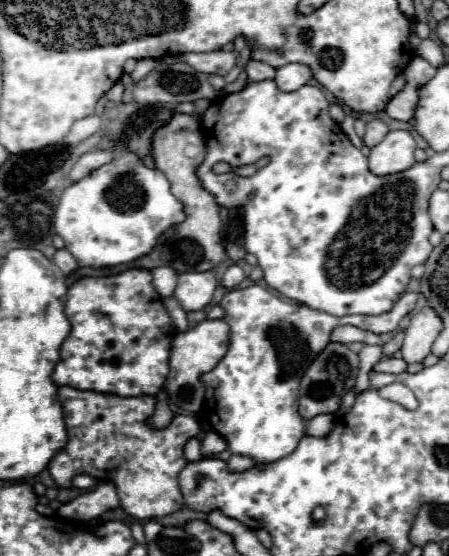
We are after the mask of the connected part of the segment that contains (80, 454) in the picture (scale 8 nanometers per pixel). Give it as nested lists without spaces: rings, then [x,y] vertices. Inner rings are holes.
[[[59,386],[59,400],[65,410],[69,432],[67,446],[49,462],[51,478],[57,486],[69,488],[73,476],[89,474],[97,480],[113,482],[121,508],[133,518],[163,518],[183,506],[183,494],[177,486],[177,474],[187,464],[183,446],[189,438],[199,436],[199,424],[193,416],[175,414],[169,426],[153,428],[149,418],[155,414],[155,396],[115,396],[85,392],[71,386]],[[121,430],[129,430],[119,438]]]

